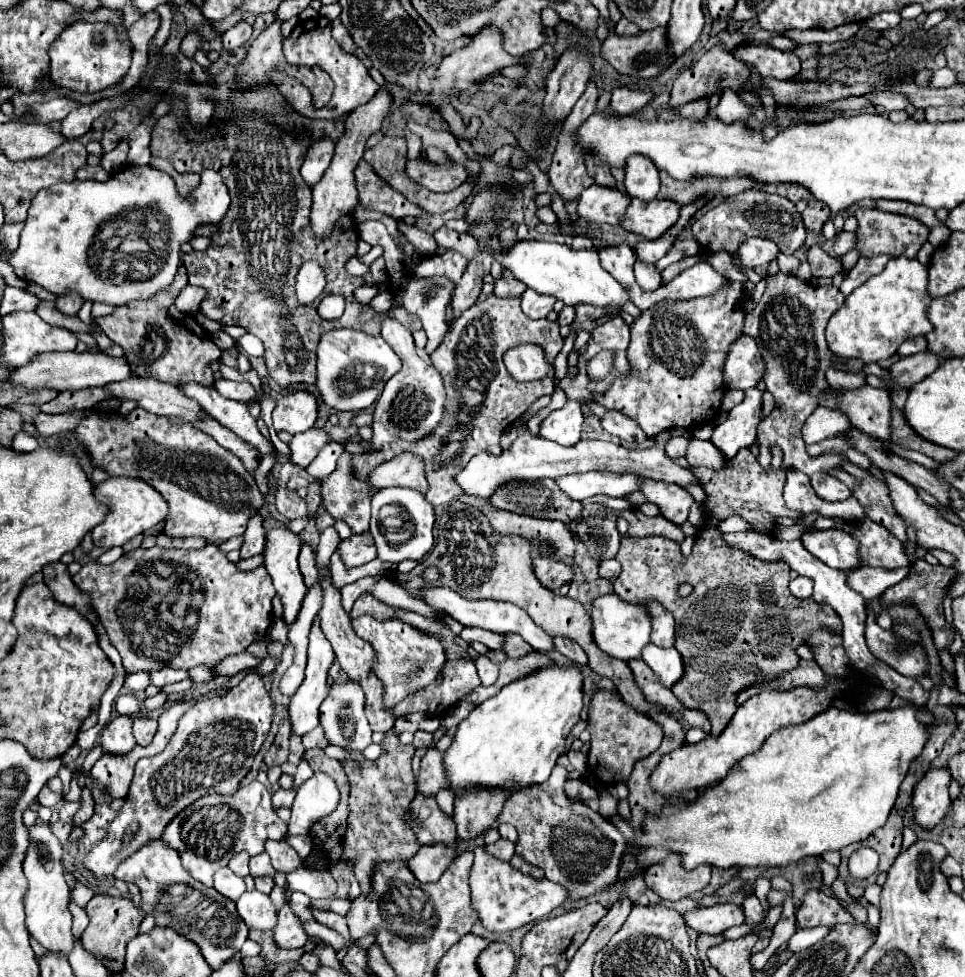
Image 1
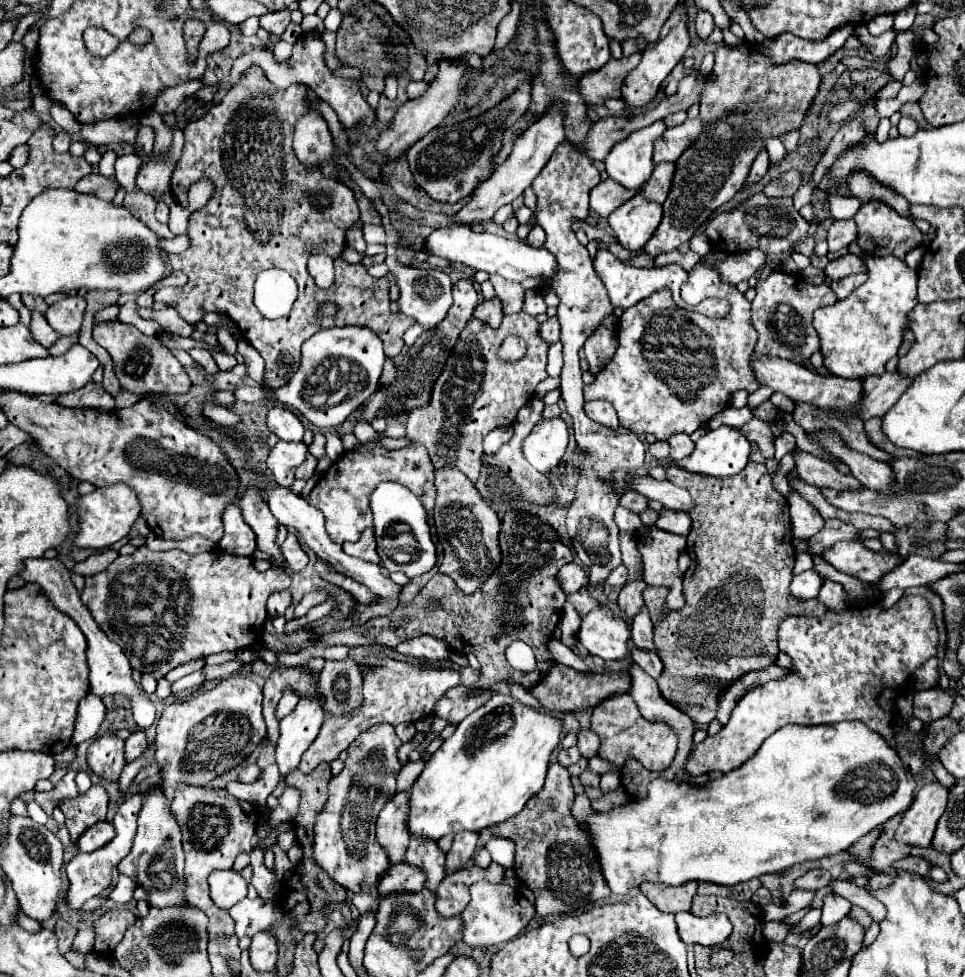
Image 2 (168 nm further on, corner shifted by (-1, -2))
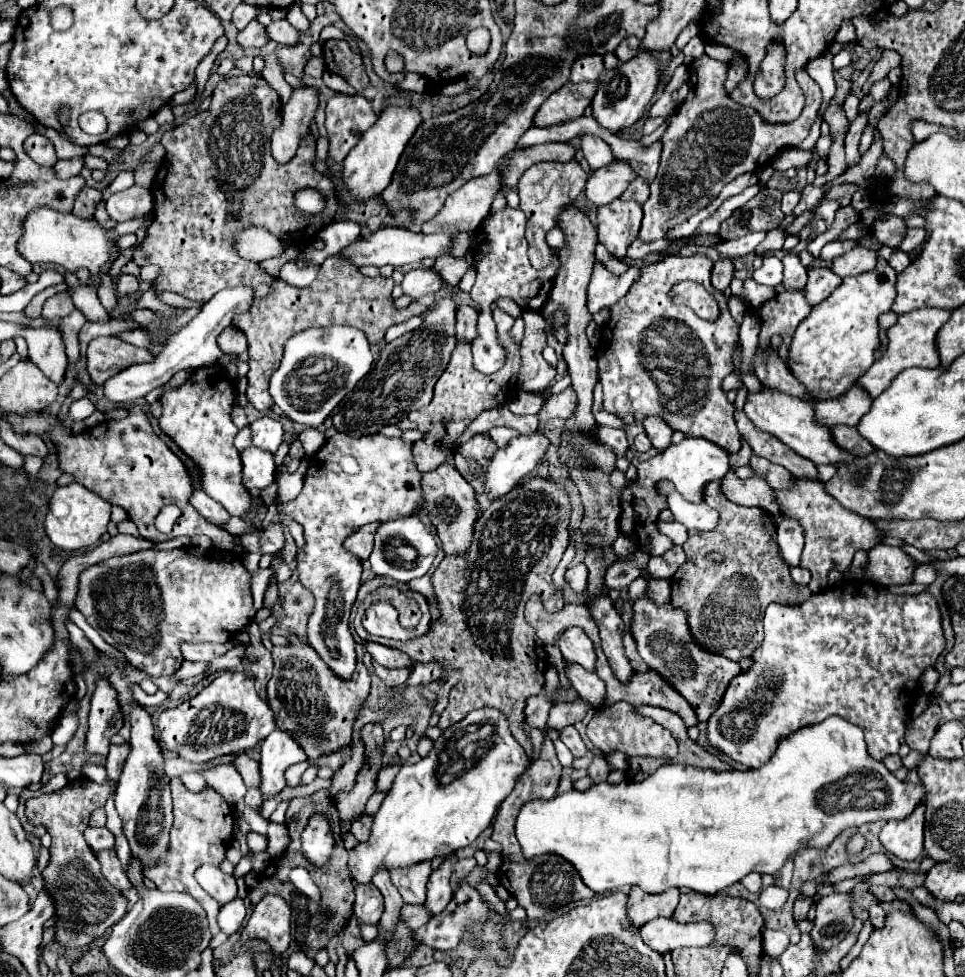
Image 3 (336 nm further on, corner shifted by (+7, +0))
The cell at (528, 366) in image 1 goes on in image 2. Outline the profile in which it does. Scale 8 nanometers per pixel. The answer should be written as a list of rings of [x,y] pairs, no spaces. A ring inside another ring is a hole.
[[[602,325],[602,329],[606,329],[606,335],[604,333],[592,333],[583,346],[589,371],[592,371],[594,375],[610,361],[610,357],[614,355],[614,351],[618,347],[616,333],[604,325]]]

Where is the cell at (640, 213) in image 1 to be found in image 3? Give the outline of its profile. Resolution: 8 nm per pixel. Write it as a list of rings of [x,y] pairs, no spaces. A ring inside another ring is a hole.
[[[616,199],[598,209],[598,241],[618,259],[626,255],[628,245],[638,237],[642,223],[642,203]]]

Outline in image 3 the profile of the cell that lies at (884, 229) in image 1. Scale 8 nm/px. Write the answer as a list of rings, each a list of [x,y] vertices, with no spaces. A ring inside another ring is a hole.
[[[886,215],[884,219],[880,217],[872,227],[870,231],[876,235],[876,239],[888,247],[898,247],[900,241],[904,239],[906,235],[906,225],[904,225],[904,219],[900,217],[894,217],[894,215]]]

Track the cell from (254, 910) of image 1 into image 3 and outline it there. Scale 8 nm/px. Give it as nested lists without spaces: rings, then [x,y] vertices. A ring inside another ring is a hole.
[[[236,897],[234,901],[220,907],[218,923],[220,923],[222,933],[232,935],[232,933],[240,931],[244,925],[244,919],[246,919],[246,907],[244,907],[244,901],[240,897]]]

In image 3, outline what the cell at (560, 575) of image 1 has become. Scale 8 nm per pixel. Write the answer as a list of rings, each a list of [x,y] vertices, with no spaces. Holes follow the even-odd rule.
[[[584,563],[576,565],[576,567],[570,567],[566,571],[566,583],[572,587],[574,593],[582,593],[586,589],[586,577],[588,577],[588,569]]]

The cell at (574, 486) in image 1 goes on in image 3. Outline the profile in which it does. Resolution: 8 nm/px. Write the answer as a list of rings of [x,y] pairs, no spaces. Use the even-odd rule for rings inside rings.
[[[680,493],[668,495],[668,509],[672,511],[674,519],[688,529],[698,531],[712,531],[718,521],[718,511],[702,503],[690,503]]]

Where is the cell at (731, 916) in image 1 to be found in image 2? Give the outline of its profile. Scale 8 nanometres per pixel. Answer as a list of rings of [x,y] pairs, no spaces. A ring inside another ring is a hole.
[[[676,913],[674,915],[678,925],[678,935],[686,945],[698,943],[706,947],[716,947],[724,943],[732,933],[732,923],[726,915],[714,913],[708,917],[696,917],[692,913]]]

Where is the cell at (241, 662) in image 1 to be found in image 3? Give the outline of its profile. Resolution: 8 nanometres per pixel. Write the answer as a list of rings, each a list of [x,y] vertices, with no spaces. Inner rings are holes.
[[[290,637],[290,647],[274,647],[272,657],[274,657],[274,675],[268,681],[268,705],[276,715],[276,725],[282,727],[284,731],[290,731],[296,735],[298,743],[302,743],[306,755],[316,761],[320,755],[330,753],[340,749],[342,745],[348,745],[352,739],[352,723],[356,719],[356,713],[360,705],[364,703],[368,689],[370,689],[370,675],[364,667],[362,661],[358,661],[358,671],[354,671],[354,679],[350,683],[342,683],[322,659],[318,659],[318,653],[300,637]]]

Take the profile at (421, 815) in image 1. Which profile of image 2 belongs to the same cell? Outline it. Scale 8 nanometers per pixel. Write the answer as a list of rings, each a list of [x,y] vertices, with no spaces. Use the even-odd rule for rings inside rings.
[[[412,839],[408,853],[406,853],[406,863],[412,867],[418,867],[420,871],[426,873],[426,889],[436,891],[440,881],[444,879],[444,861],[446,855],[438,849],[434,841],[428,839]]]

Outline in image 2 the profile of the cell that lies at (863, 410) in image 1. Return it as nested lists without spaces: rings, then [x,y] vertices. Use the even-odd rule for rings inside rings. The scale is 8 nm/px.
[[[774,357],[752,359],[752,371],[760,385],[768,385],[774,391],[784,393],[792,401],[808,401],[822,409],[834,407],[838,411],[850,411],[854,415],[858,409],[858,401],[862,399],[862,381],[842,379],[842,377],[832,377],[832,375],[822,377],[822,375],[818,375],[794,361],[788,361],[788,359],[774,359]]]

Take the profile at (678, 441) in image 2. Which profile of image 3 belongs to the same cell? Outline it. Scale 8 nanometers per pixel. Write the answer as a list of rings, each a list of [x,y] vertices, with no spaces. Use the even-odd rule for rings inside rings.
[[[650,417],[646,419],[644,423],[644,429],[646,429],[646,435],[650,437],[652,445],[658,449],[658,451],[666,451],[670,445],[672,445],[672,429],[658,417]]]

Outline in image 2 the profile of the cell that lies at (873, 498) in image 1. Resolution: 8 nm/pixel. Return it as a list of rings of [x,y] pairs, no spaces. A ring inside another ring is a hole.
[[[792,449],[794,453],[794,467],[796,473],[802,481],[816,485],[816,487],[826,487],[826,489],[838,489],[838,491],[850,491],[850,489],[858,489],[860,483],[852,477],[852,475],[842,475],[840,471],[834,469],[834,465],[830,461],[820,459],[818,455],[800,451],[800,449]]]

